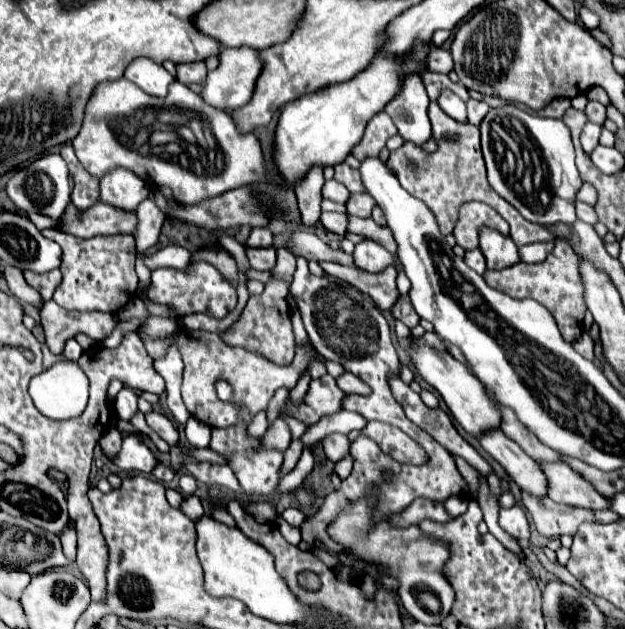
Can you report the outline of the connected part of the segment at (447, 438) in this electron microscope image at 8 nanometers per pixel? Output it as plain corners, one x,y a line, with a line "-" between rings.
393,378
391,388
393,388
397,402
403,406
407,418
411,418
419,428
423,428
445,450
449,450
455,456
465,458
483,476
489,476
493,472
493,468
475,452
475,448
459,436
453,422
449,422
451,416
447,412
443,412
441,408
425,406
419,394
415,394
405,382
401,382
401,378

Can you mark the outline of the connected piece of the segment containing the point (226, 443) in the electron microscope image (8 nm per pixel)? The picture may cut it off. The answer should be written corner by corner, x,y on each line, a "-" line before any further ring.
239,404
239,422
231,428
213,428
213,438
211,438
211,450
219,452
227,462
231,464
231,470
235,472
243,494
253,496
253,498
271,498
273,492
277,492
277,486
281,482
281,464
283,464
283,452
273,450
273,448
263,448
259,438
253,438
247,434
247,426
251,422
251,414
243,404

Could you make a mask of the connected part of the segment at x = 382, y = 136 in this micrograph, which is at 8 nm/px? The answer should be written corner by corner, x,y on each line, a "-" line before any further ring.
381,112
379,116
375,116
367,128
365,128
365,136
363,140
353,148
353,156
363,160
367,156
377,156
383,148
385,148
385,142
397,134
397,128
395,124
391,122
391,118
387,116
387,112

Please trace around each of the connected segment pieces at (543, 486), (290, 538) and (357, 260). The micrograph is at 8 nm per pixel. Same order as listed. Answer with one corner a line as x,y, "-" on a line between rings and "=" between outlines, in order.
501,428
487,432
487,436
479,436
479,444
505,468
521,490
535,496
547,494
547,480
543,478
539,464
531,460
511,438
507,438
=
277,518
277,526
279,526
279,530
281,530
281,534
285,536
287,542
291,542
291,544
299,544
301,542
301,530
299,528
287,526
287,522
283,518
=
373,240
359,242
355,246
355,252
351,256
353,256
353,264
359,270
367,270
371,274
377,274
385,266
391,266
393,264
393,256
381,244
377,244

